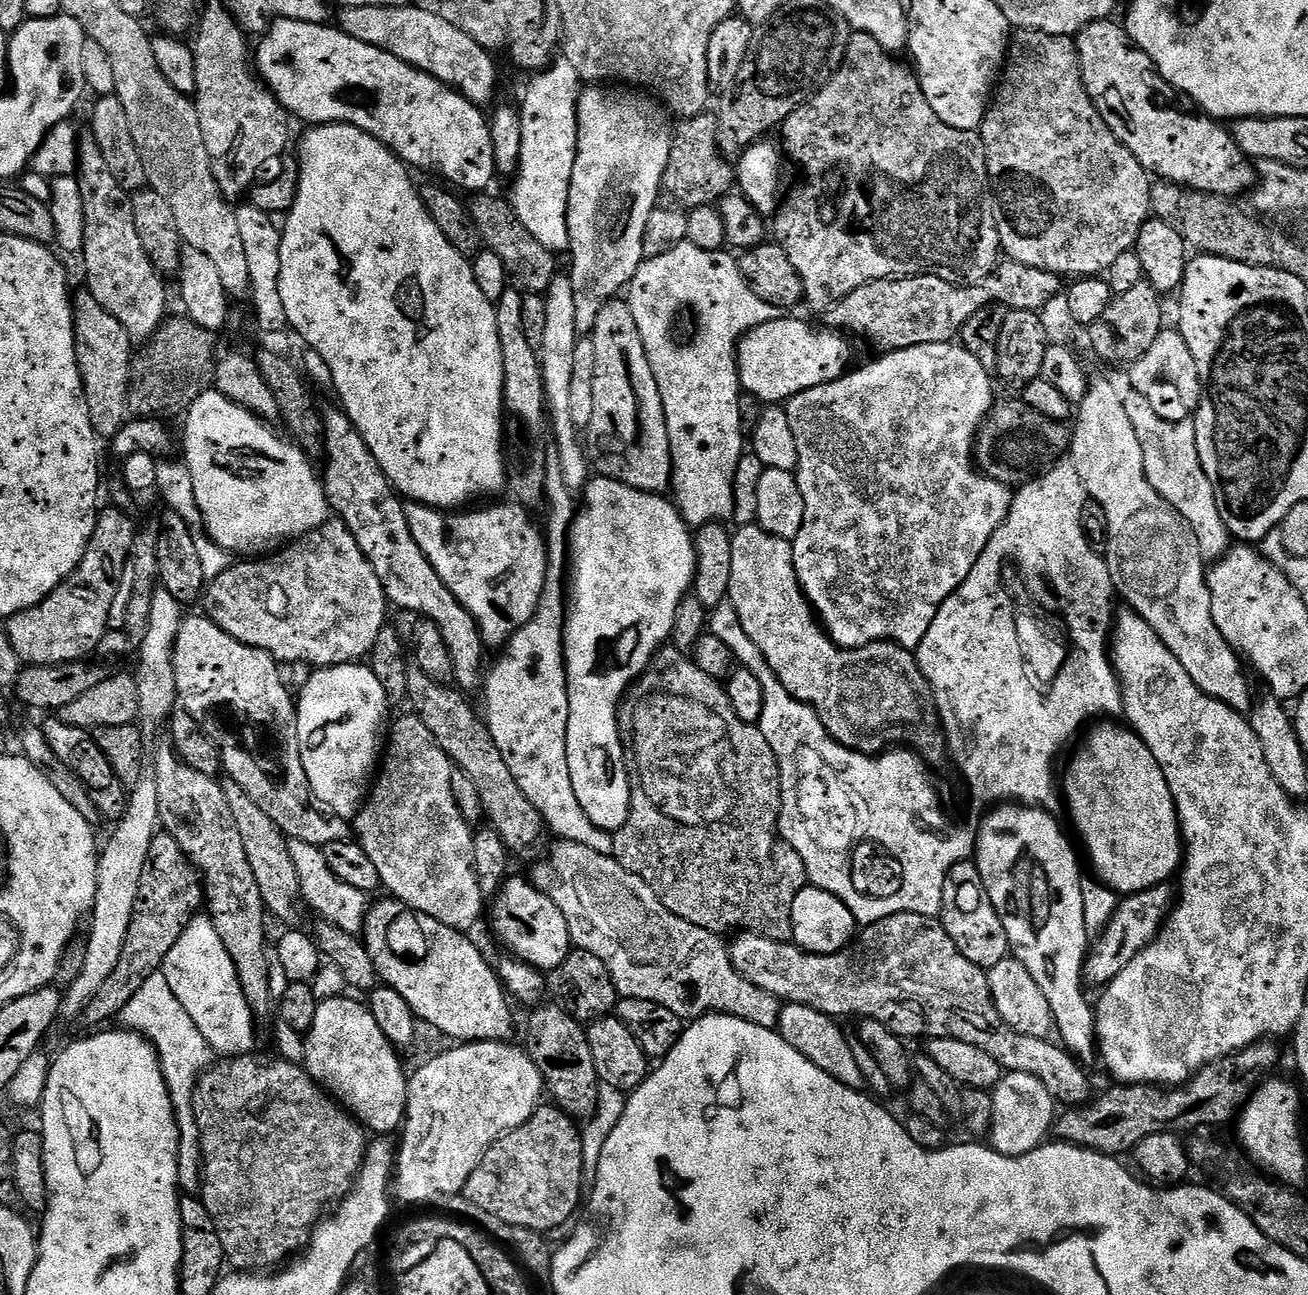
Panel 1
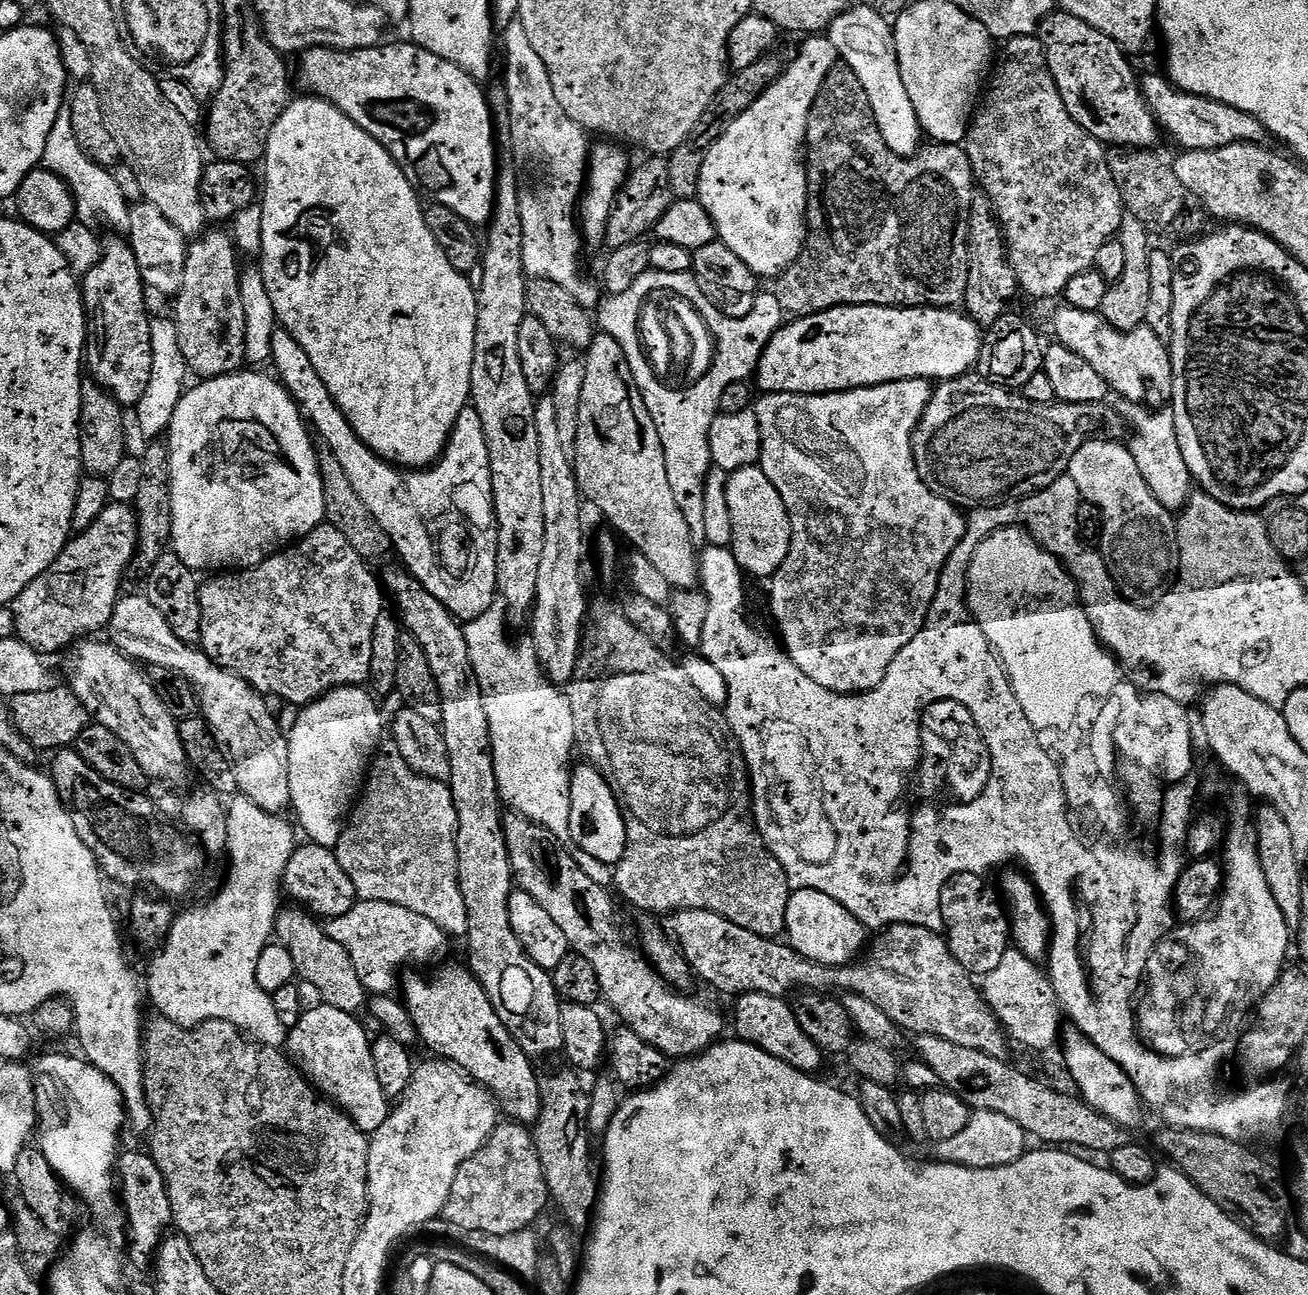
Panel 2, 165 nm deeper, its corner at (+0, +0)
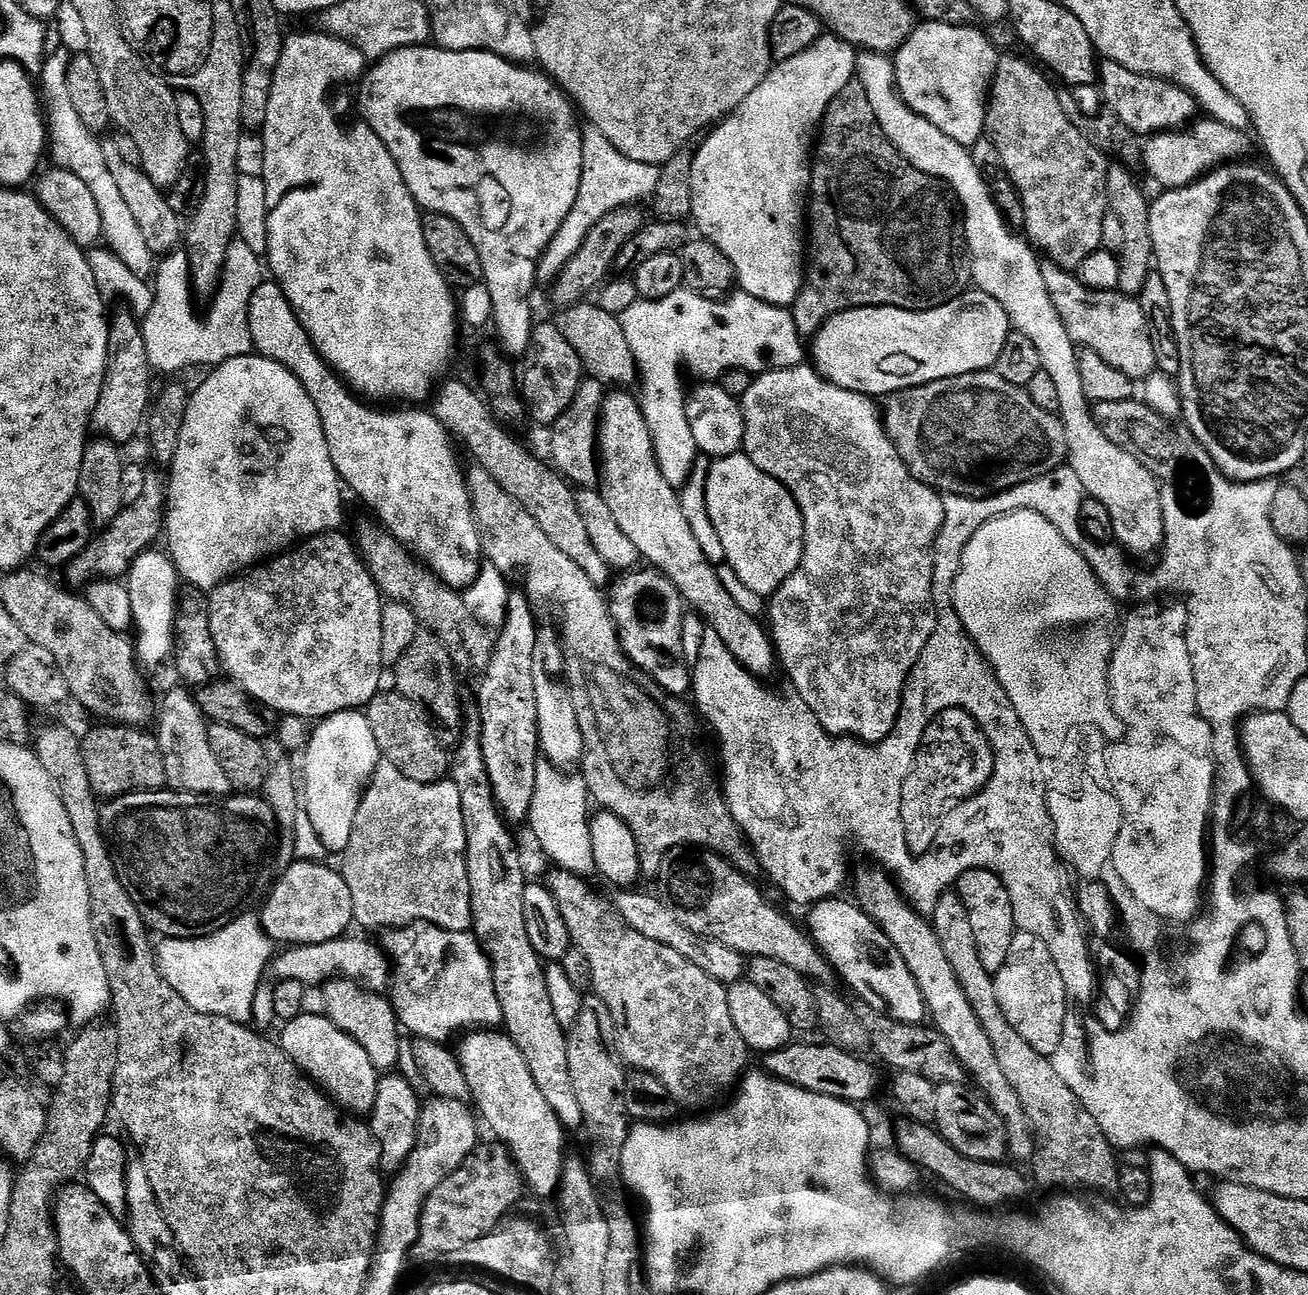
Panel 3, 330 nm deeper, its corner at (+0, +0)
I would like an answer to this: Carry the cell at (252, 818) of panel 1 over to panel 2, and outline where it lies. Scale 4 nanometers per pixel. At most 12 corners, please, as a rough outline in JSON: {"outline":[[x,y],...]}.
{"outline":[[285,907],[275,939],[323,999],[359,1013],[350,954],[311,911]]}

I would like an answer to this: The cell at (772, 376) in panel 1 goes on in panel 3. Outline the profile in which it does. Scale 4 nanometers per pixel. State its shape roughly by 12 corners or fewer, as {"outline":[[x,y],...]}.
{"outline":[[971,291],[851,308],[811,337],[822,379],[869,398],[995,369],[1010,321]]}

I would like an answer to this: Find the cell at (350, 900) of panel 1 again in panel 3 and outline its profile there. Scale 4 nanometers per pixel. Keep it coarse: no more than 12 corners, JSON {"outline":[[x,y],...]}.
{"outline":[[471,931],[383,936],[399,1027],[443,1046],[503,1025]]}

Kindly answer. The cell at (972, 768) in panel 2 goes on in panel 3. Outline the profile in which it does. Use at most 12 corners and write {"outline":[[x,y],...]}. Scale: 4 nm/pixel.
{"outline":[[946,709],[924,732],[902,788],[909,852],[926,821],[968,800],[995,768],[970,713]]}

